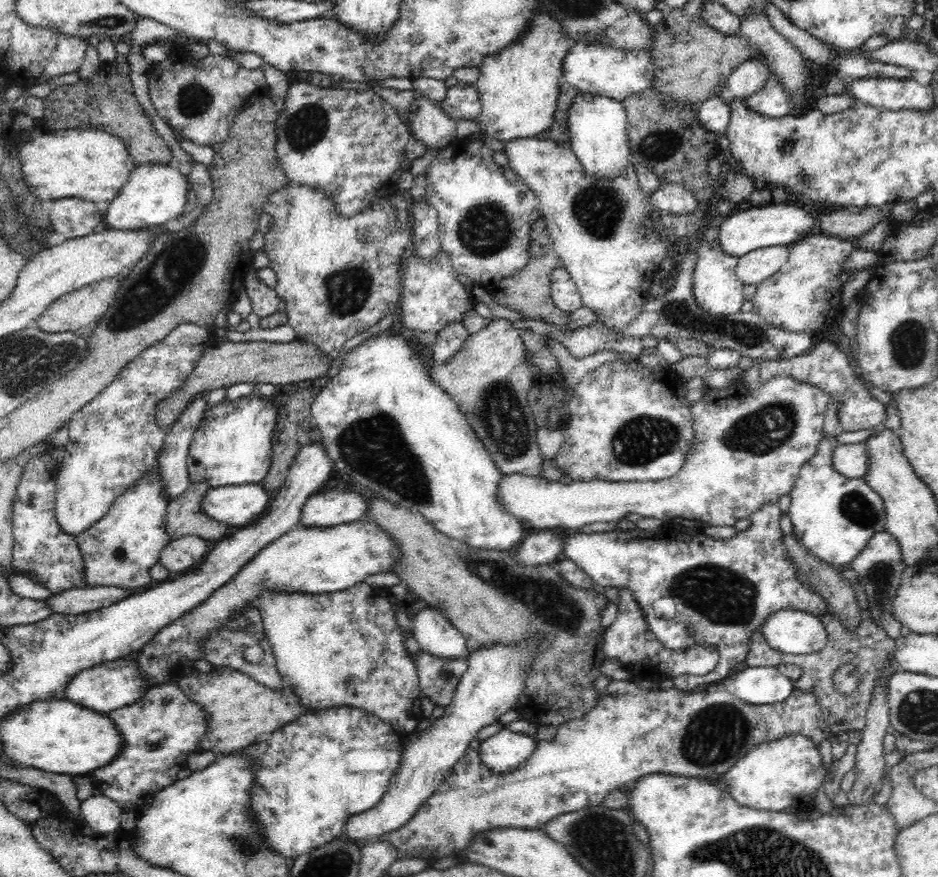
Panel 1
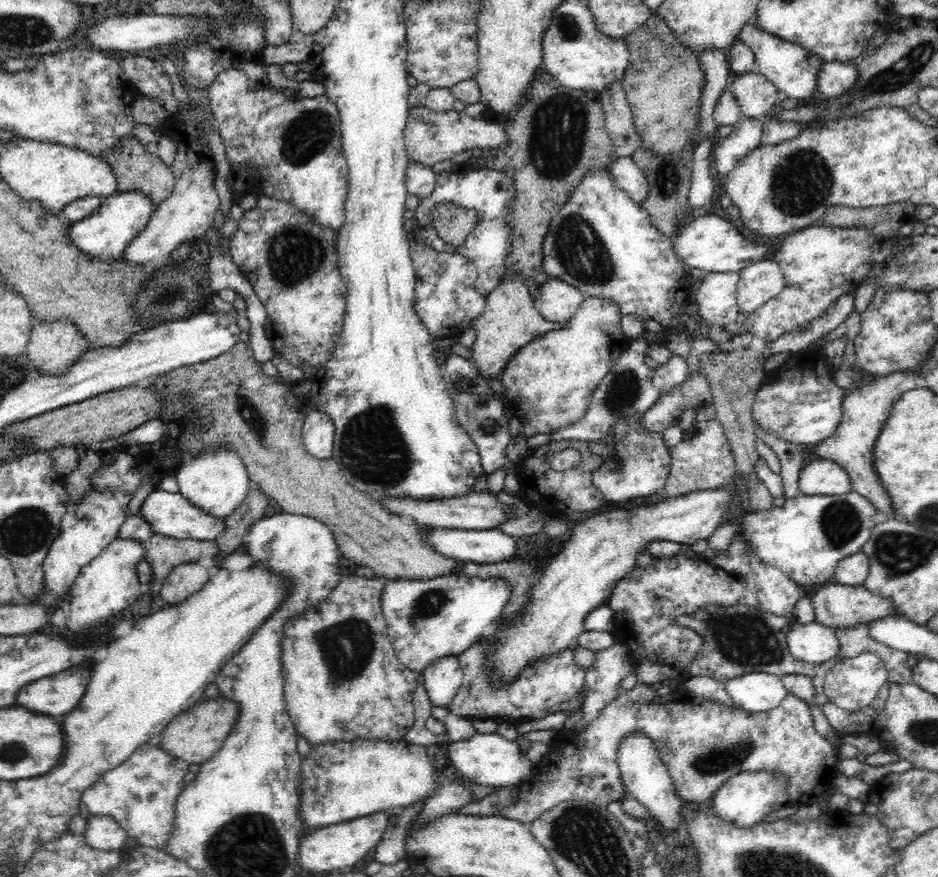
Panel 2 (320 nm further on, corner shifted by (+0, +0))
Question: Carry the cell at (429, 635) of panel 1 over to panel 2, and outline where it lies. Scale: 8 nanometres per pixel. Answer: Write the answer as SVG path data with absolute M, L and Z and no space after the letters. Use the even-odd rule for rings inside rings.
M442 656L423 670L421 682L427 690L431 706L448 708L463 684L459 656Z

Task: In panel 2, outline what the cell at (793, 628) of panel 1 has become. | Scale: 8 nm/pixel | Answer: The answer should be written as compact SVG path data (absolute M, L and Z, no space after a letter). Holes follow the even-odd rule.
M794 622L786 640L792 656L805 663L828 662L840 652L840 642L836 638L835 630L817 622Z

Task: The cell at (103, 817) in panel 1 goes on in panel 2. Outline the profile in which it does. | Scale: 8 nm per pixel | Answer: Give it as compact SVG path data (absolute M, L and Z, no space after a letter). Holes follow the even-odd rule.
M92 816L86 818L86 843L95 850L120 851L125 846L127 835L124 829L109 816Z

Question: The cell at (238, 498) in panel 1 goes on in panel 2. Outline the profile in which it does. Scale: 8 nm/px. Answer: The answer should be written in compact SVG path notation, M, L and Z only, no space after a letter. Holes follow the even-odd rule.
M158 488L142 502L139 514L151 526L153 534L169 536L169 538L178 540L184 540L184 538L214 540L225 527L224 520L200 510L197 506L192 506L180 495L180 492L172 494L172 492L165 492Z

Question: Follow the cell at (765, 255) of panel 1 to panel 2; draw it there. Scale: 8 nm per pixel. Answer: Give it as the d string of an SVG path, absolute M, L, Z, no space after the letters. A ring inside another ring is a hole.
M758 260L739 273L737 307L742 314L750 314L778 296L784 288L784 275L777 262Z

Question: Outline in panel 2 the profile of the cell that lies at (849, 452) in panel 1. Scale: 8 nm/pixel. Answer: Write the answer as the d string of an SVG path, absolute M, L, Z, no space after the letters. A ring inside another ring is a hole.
M827 458L808 460L800 471L798 485L800 495L806 496L845 495L852 491L852 481L848 473Z

